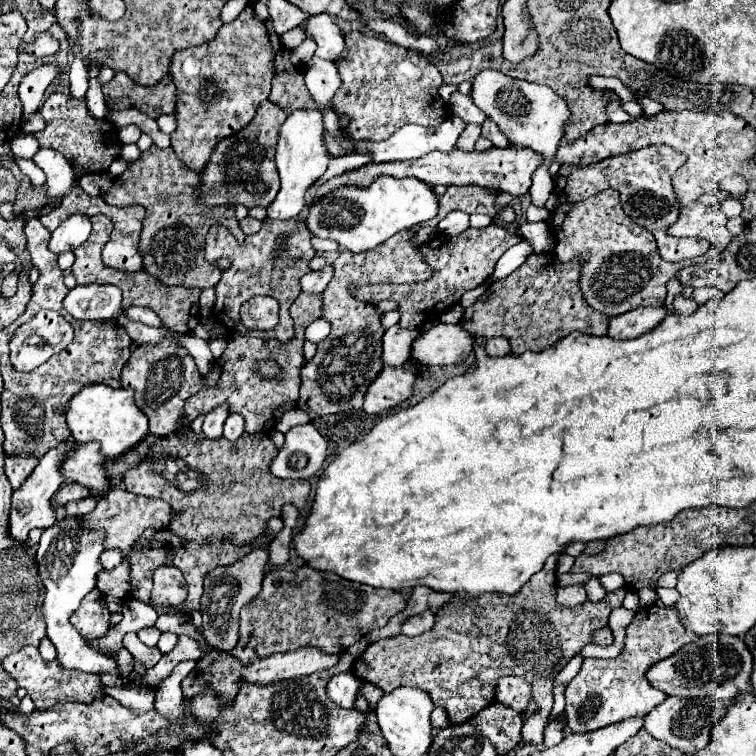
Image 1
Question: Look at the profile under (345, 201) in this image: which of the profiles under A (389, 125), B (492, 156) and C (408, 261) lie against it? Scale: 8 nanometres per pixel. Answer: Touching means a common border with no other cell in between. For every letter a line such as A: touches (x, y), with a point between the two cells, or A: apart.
A: apart
B: touches (372, 180)
C: touches (379, 243)

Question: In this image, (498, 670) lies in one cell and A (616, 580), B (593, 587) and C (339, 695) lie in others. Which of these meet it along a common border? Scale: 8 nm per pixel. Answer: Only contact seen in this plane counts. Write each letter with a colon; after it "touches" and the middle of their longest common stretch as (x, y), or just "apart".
A: touches (616, 590)
B: touches (597, 601)
C: touches (354, 674)

